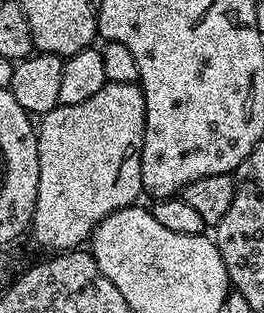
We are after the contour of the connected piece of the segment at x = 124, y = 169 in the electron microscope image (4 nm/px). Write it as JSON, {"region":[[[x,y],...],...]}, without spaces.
{"region":[[[105,83],[88,101],[80,101],[80,105],[71,107],[56,106],[44,116],[41,116],[37,124],[38,132],[38,160],[40,161],[40,185],[38,186],[38,196],[36,197],[36,209],[34,210],[34,220],[31,221],[28,231],[41,245],[47,247],[47,252],[61,253],[81,248],[89,240],[95,228],[104,217],[124,209],[125,207],[135,206],[139,202],[138,195],[143,194],[142,174],[140,173],[140,161],[142,160],[142,142],[146,132],[146,102],[144,93],[138,83]]]}

